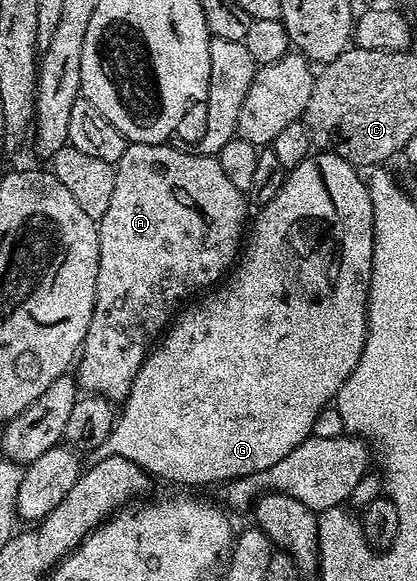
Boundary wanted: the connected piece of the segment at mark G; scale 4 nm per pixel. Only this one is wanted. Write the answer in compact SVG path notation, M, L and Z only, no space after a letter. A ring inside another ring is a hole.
M327 149L309 154L308 158L285 174L282 189L278 189L274 201L255 212L256 220L254 215L246 242L227 278L207 293L201 294L195 301L189 302L171 320L159 342L149 350L143 365L134 377L131 389L128 390L127 399L123 400L122 410L117 414L116 422L112 424L112 432L104 442L103 450L107 454L126 457L126 461L135 461L149 476L156 478L157 475L168 483L181 483L184 486L181 488L184 489L200 489L196 487L204 487L207 483L223 485L229 479L246 477L250 473L270 469L270 465L282 461L282 457L286 457L290 449L298 449L298 445L302 445L302 441L312 435L312 426L319 411L335 400L338 389L342 389L346 377L354 373L358 357L362 357L368 332L368 290L372 272L372 206L368 184L362 175L360 179L360 175L361 172L353 167L350 161Z

